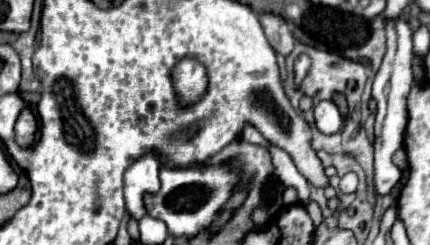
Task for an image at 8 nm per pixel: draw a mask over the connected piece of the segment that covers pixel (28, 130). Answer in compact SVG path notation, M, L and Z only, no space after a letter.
M25 111L25 115L23 115L23 117L19 119L19 123L17 123L17 131L20 132L17 137L23 138L26 147L33 145L35 141L35 127L37 127L37 123L35 123L33 113Z

